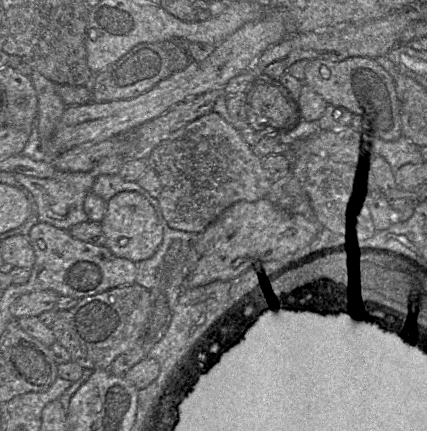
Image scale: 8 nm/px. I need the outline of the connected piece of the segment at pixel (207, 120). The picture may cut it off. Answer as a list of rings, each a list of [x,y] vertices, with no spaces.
[[[214,111],[188,123],[161,142],[146,162],[148,167],[156,172],[161,183],[161,193],[157,200],[169,227],[198,236],[236,202],[255,202],[266,198],[272,180],[263,168],[262,158],[253,152],[252,147],[244,140],[239,130]]]

